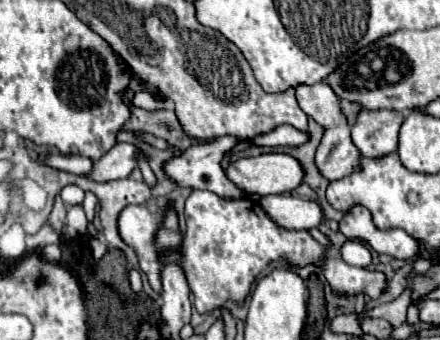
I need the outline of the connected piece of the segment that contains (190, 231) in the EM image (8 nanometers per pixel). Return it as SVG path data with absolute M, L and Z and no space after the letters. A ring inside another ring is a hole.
M192 191L184 207L186 231L182 233L178 265L184 269L190 291L194 293L194 307L198 313L210 313L222 309L228 301L238 305L250 295L250 287L256 277L274 261L284 259L290 269L302 269L306 265L316 265L322 269L332 293L338 295L358 295L364 293L370 299L378 299L386 287L386 275L376 269L362 269L346 265L340 251L320 245L308 231L290 231L278 227L260 203L252 199L224 199L212 191Z

